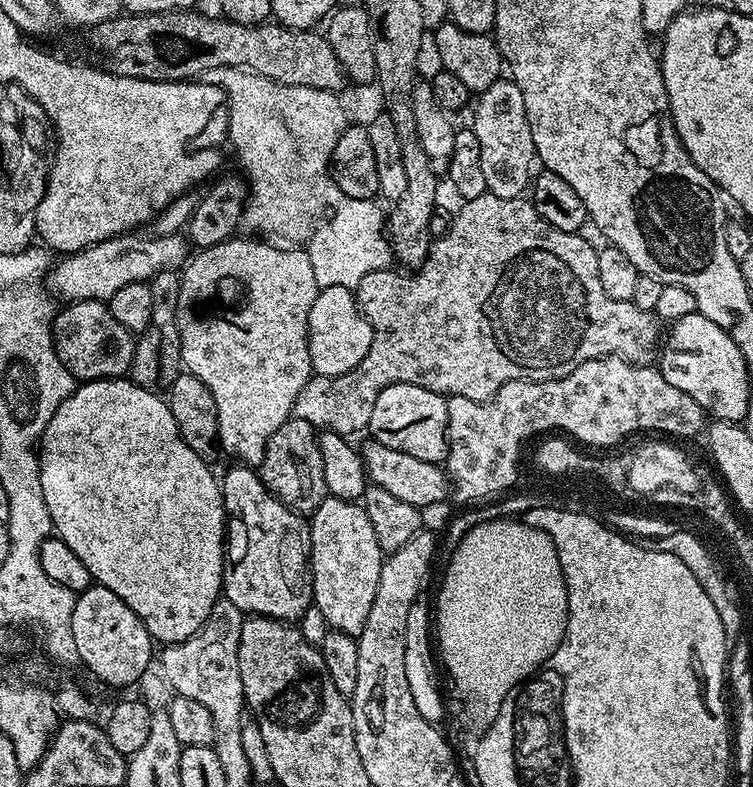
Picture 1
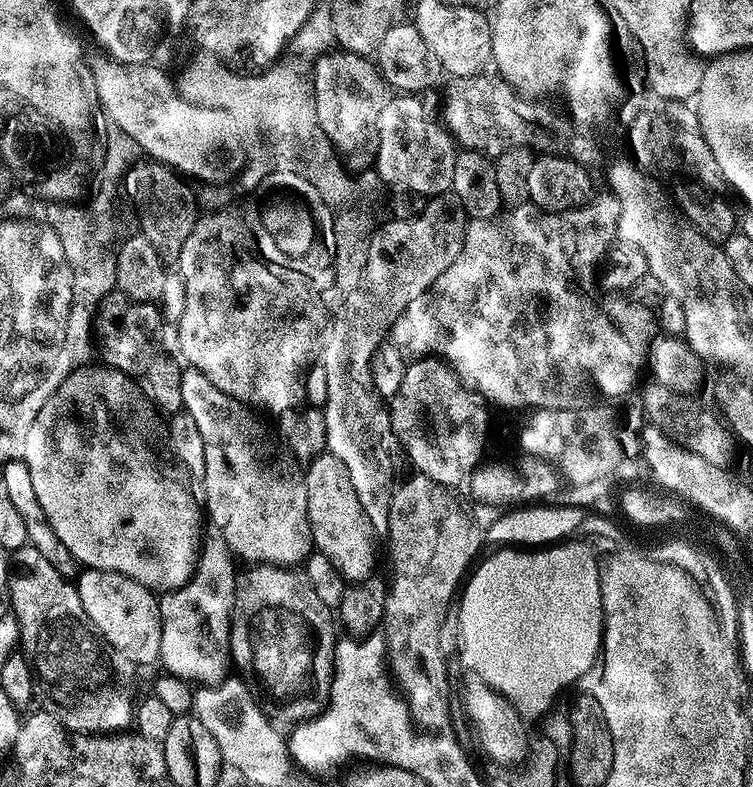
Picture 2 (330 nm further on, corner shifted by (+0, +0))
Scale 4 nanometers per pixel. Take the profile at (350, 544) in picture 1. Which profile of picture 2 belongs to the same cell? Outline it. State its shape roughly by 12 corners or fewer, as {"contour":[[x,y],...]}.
{"contour":[[329,451],[307,461],[315,551],[364,582],[377,537],[350,474]]}

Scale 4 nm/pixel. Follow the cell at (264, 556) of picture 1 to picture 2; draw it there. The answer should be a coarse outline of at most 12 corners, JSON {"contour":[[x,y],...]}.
{"contour":[[204,372],[183,411],[206,446],[211,527],[233,557],[303,565],[301,461]]}

